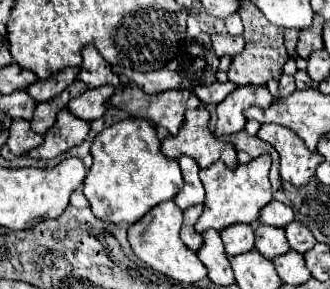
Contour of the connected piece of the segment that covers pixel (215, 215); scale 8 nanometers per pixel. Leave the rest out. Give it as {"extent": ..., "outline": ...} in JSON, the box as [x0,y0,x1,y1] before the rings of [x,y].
{"extent":[195,154,271,232],"outline":[[[261,154],[249,164],[239,164],[235,170],[227,168],[223,162],[215,162],[209,168],[201,170],[201,182],[205,186],[205,210],[195,224],[197,232],[205,232],[207,228],[223,230],[231,224],[255,224],[259,218],[259,210],[271,202],[271,182],[269,182],[271,154]]]}

